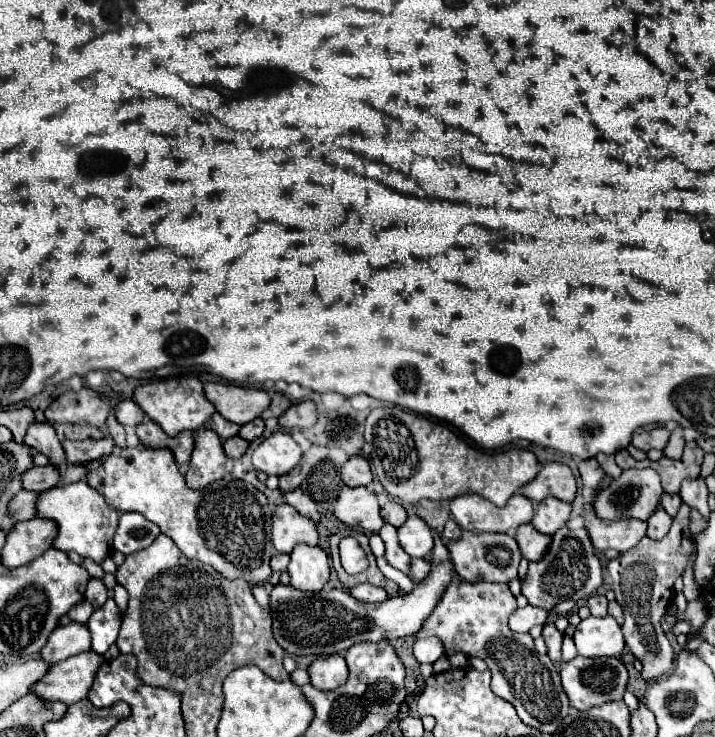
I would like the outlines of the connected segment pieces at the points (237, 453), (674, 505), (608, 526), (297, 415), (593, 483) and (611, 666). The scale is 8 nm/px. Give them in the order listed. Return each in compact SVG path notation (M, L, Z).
M234 436L230 440L224 440L224 450L226 450L226 456L240 458L248 450L248 442L242 440L240 436Z
M664 494L664 496L662 496L662 508L664 508L672 518L676 516L680 504L682 504L682 498L680 498L678 494Z
M588 512L586 530L596 550L604 552L608 548L616 552L626 552L634 548L646 536L646 522L640 520L618 520L618 522L604 522Z
M312 400L294 404L292 408L288 408L280 418L278 424L282 428L310 428L314 426L318 420L318 412L316 412L316 404Z
M590 458L590 460L582 460L578 464L578 470L580 470L580 476L582 476L582 482L586 488L592 488L596 490L604 478L604 470L600 468L598 460L596 458Z
M576 656L572 660L560 662L560 678L562 688L570 700L570 706L576 710L590 710L596 704L604 704L608 700L622 700L628 682L628 670L618 658L582 658Z

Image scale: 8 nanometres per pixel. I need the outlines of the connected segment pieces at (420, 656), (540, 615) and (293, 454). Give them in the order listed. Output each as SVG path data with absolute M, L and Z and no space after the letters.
M424 638L414 642L414 658L420 664L434 664L440 656L444 656L444 650L438 638Z
M526 606L526 608L518 608L510 616L508 626L514 632L528 632L536 624L546 624L546 620L548 620L548 610L538 606Z
M276 432L256 446L252 462L256 470L268 476L282 476L290 472L302 458L302 448L286 432Z

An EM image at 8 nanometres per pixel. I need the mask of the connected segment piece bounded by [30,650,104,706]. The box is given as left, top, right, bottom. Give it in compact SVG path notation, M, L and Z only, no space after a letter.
M92 650L62 660L50 666L30 692L46 702L64 702L70 706L88 696L92 678L102 662L104 658Z

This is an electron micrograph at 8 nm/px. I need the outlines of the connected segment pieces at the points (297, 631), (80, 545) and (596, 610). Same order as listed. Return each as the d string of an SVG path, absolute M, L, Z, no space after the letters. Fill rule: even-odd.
M434 532L432 550L432 572L426 580L418 582L410 594L388 598L380 604L358 602L348 590L320 590L320 592L300 592L290 586L276 584L270 592L270 614L272 614L272 634L276 642L290 654L296 656L328 656L346 652L358 642L380 642L396 640L404 636L414 636L422 622L430 616L438 604L444 588L448 586L454 568L450 562L448 548L442 544L440 536Z
M84 480L74 484L58 484L42 492L36 504L36 518L48 518L56 522L58 536L52 542L52 546L62 552L76 552L100 564L104 556L112 550L112 536L118 524L118 512L110 508L106 500Z
M594 594L594 596L590 596L588 602L586 602L586 606L590 608L592 616L606 616L606 614L608 614L608 612L606 612L606 608L608 608L608 600L606 600L606 596L602 596L602 594Z

